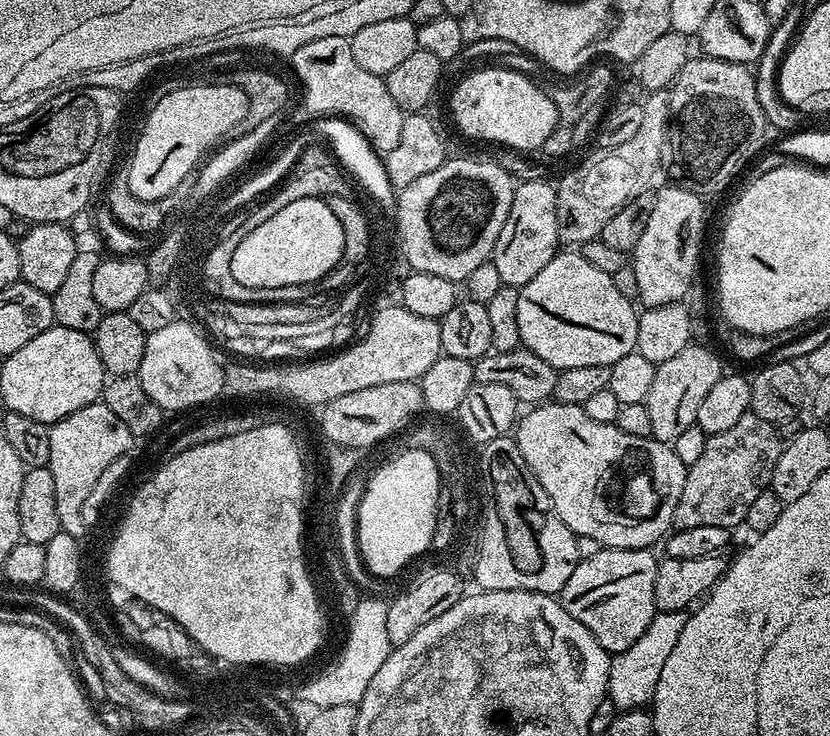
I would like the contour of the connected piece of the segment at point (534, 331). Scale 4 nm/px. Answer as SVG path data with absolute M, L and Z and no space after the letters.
M576 250L557 251L556 257L530 282L526 282L518 294L518 334L520 343L529 348L542 362L550 362L557 370L574 366L611 366L623 358L625 354L636 351L638 338L638 322L640 317L637 309L632 309L633 301L622 296L614 286L609 273L598 270L598 266L590 266L586 258Z

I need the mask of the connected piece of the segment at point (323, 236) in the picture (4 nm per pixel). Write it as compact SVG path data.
M302 198L290 206L282 206L278 214L255 227L231 258L234 278L243 288L292 288L295 284L315 285L343 254L342 225L330 210L327 199Z

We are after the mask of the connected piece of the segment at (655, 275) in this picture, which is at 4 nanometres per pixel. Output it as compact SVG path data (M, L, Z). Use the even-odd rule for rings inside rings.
M667 187L654 196L652 208L646 218L646 230L642 230L642 238L638 238L638 246L630 253L630 265L637 283L637 297L644 308L681 303L694 287L692 279L695 278L696 267L700 264L700 243L704 240L705 201L685 188Z

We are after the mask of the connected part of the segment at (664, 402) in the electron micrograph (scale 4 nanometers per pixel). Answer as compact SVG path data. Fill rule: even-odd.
M691 344L682 353L657 365L653 385L650 386L645 400L653 439L671 444L682 431L695 424L698 407L715 382L724 375L719 358L710 349L707 345Z

